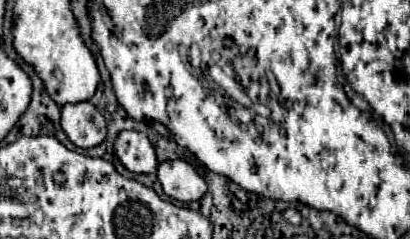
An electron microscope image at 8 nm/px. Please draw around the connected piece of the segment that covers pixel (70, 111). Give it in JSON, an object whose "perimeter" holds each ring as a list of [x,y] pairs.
{"perimeter":[[[90,102],[62,106],[62,130],[78,148],[92,148],[106,140],[106,120]]]}

